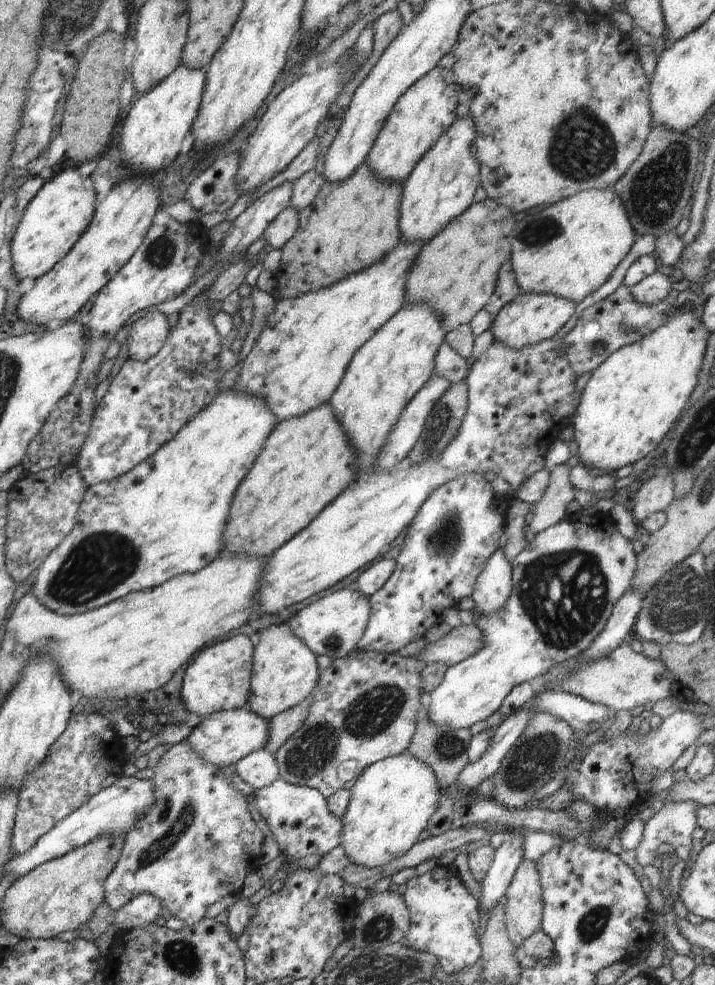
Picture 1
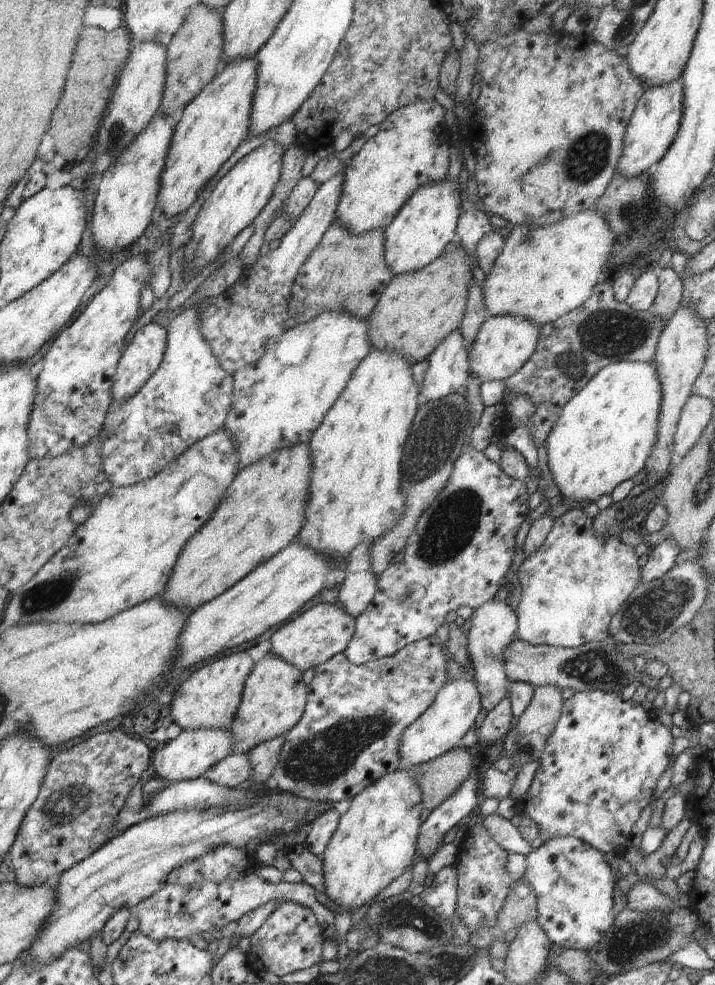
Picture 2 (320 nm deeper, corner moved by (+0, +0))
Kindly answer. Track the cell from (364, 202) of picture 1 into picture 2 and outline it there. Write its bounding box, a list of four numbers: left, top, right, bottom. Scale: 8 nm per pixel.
[288,220,394,324]

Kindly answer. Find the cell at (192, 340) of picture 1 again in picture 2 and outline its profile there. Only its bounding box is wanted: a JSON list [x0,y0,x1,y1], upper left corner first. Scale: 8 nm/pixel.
[98,303,233,487]

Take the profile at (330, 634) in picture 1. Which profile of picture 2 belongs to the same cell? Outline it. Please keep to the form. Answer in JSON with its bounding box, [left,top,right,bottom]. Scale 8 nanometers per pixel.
[270,603,355,673]

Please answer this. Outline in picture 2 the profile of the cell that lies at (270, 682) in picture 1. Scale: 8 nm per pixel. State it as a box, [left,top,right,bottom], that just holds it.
[229,652,307,754]

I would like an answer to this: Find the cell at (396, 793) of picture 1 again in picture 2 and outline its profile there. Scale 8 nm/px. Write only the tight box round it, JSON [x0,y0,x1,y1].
[320,770,422,913]

